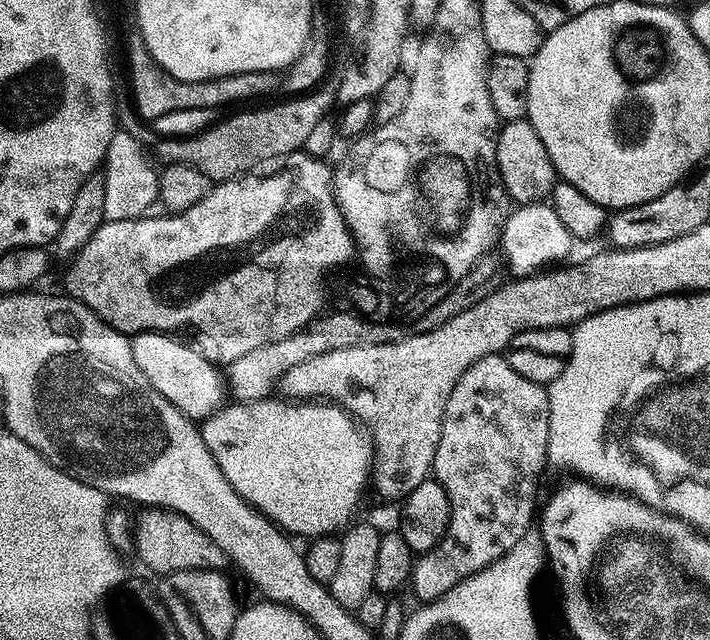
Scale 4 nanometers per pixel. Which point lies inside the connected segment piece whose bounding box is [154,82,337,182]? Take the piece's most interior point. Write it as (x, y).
(235, 146)

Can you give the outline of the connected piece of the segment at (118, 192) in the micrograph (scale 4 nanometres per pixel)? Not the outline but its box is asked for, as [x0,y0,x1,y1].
[102,130,160,220]

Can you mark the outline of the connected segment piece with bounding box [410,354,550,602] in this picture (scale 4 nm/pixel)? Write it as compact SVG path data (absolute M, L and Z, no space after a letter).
M507 355L478 358L478 362L474 362L462 378L458 378L454 390L450 390L450 398L446 398L442 434L431 471L442 490L446 490L446 498L450 502L450 522L439 546L423 553L413 563L410 589L420 602L433 602L444 597L452 588L491 567L519 540L529 535L528 527L531 524L533 527L538 512L536 483L544 472L544 464L549 463L549 438L547 387L530 382L530 378L522 378L522 374L510 366Z

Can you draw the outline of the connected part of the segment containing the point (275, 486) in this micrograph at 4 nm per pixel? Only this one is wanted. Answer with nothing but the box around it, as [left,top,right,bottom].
[199,398,374,538]

